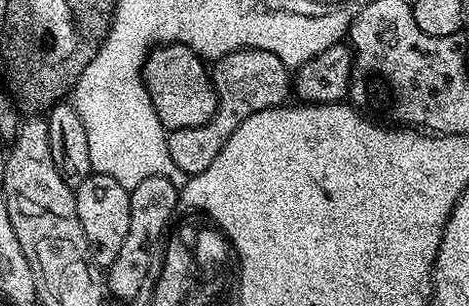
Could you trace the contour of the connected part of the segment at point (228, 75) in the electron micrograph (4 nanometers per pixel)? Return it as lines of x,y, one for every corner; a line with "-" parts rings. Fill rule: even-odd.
232,50
216,59
211,66
213,87
217,90
217,111
207,124
199,128
179,128
168,131
167,152
171,152
171,160
175,160
175,168
179,168
186,176
203,172
211,165
211,160
223,152
231,132
260,110
282,105
291,94
290,67
275,56
275,52
266,50

